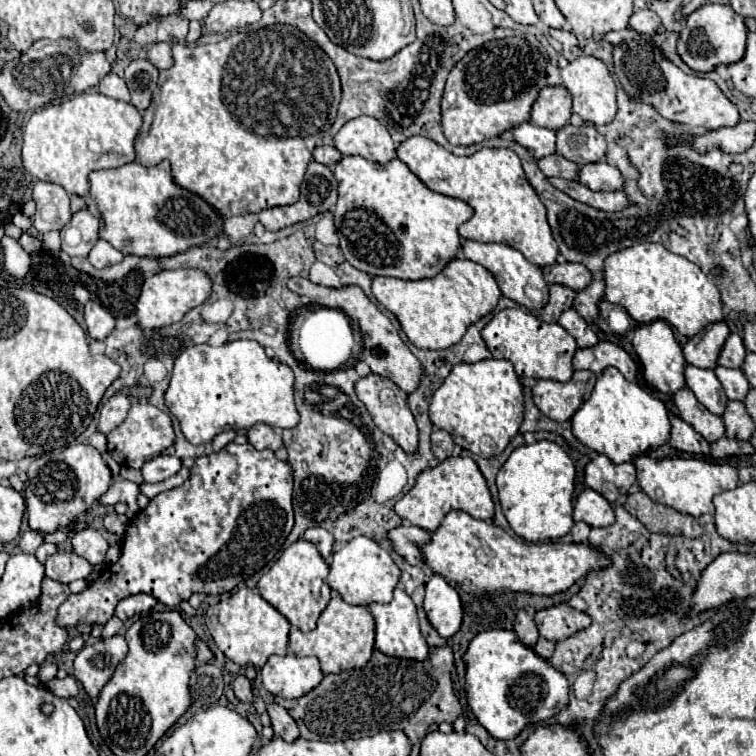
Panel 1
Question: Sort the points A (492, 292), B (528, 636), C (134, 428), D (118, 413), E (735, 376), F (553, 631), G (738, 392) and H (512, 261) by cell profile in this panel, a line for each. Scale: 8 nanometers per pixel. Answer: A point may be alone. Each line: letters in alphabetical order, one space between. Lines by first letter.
A
B
C
D
E G
F
H

